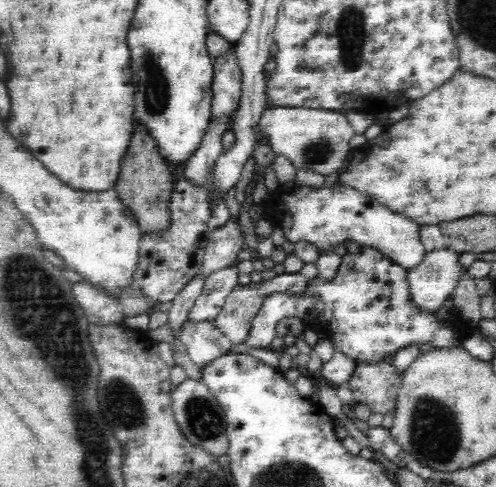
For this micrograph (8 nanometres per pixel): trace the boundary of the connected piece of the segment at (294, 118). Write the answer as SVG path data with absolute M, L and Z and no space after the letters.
M267 107L254 128L254 144L268 143L275 156L290 160L296 172L308 170L330 176L339 173L344 166L351 147L348 144L355 133L346 115L320 108Z

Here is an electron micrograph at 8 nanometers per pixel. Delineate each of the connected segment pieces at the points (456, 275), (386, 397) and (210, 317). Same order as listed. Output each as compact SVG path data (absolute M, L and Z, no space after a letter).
M447 248L426 253L422 264L408 271L411 302L419 312L434 314L457 287L462 275L458 253Z
M389 355L376 364L356 361L353 374L350 376L347 384L350 385L349 388L353 392L355 404L366 404L371 412L385 415L395 410L397 394L402 383L401 378L402 374L398 372L394 366L392 356Z
M225 267L208 275L202 294L196 300L188 319L192 322L215 323L226 296L239 284L238 276L236 267Z

